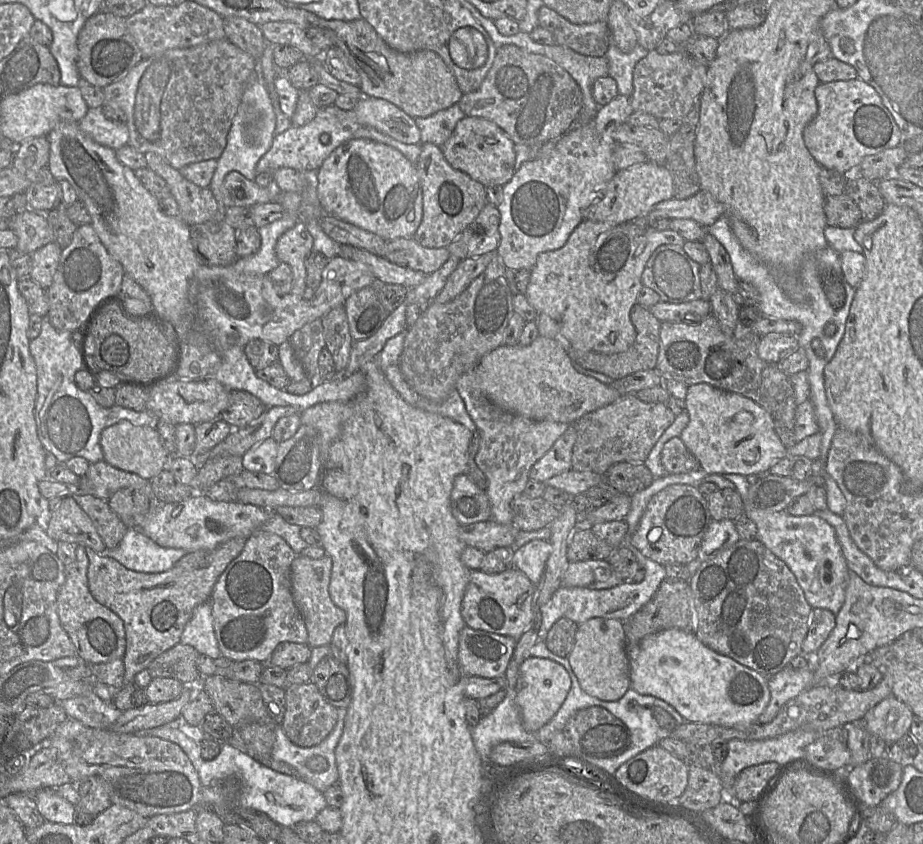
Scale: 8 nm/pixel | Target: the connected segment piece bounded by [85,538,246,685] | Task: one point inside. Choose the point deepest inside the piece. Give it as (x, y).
(155, 607)

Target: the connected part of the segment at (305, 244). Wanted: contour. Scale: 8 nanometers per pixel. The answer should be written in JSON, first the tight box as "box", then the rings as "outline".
{"box":[275,221,313,297],"outline":[[[298,221],[292,228],[284,232],[278,239],[275,253],[280,262],[288,264],[293,273],[291,293],[303,297],[306,285],[306,258],[313,251],[313,237],[303,221]]]}

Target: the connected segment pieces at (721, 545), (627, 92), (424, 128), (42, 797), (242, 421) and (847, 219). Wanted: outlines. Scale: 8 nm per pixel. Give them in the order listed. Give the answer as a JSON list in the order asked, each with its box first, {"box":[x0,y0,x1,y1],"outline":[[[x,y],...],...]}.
[{"box":[698,520,740,563],"outline":[[[713,520],[709,525],[698,552],[701,563],[716,557],[740,540],[733,520]]]},{"box":[605,43,648,97],"outline":[[[610,43],[605,57],[608,61],[608,76],[616,81],[618,94],[627,97],[632,95],[634,67],[647,53],[648,51],[639,45],[631,52],[623,53]]]},{"box":[414,104,464,147],"outline":[[[455,104],[430,116],[414,118],[420,130],[420,144],[432,143],[441,147],[464,117],[464,112]]]},{"box":[31,788,76,824],"outline":[[[44,788],[31,793],[35,799],[38,811],[45,821],[58,824],[74,824],[76,807],[60,796],[52,788]]]},{"box":[220,391,268,429],"outline":[[[230,391],[226,409],[220,419],[235,429],[244,428],[258,420],[268,409],[259,398],[247,391]]]},{"box":[824,195,862,228],"outline":[[[847,195],[826,197],[824,213],[828,226],[856,228],[862,221],[862,214],[857,204]]]}]

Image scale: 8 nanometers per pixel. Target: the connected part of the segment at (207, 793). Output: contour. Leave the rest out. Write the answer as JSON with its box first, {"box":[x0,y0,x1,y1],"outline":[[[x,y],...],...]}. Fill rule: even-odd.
{"box":[127,723,328,827],"outline":[[[181,723],[127,734],[150,735],[179,745],[199,775],[202,784],[202,803],[199,806],[202,808],[252,809],[266,814],[280,826],[293,827],[299,822],[314,821],[318,813],[328,806],[324,794],[311,784],[297,776],[276,772],[228,743],[222,743],[220,754],[215,759],[205,760],[201,756],[200,739],[195,730]]]}

